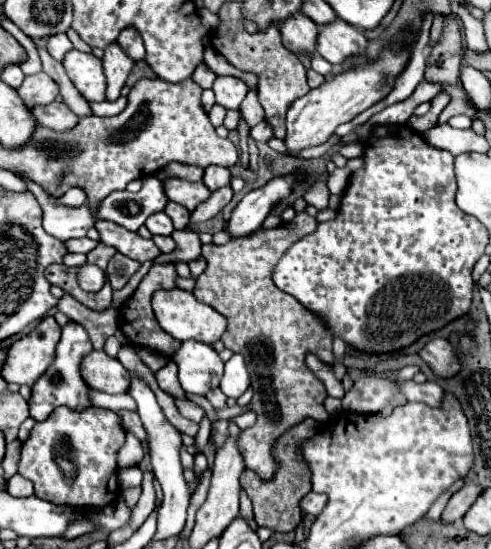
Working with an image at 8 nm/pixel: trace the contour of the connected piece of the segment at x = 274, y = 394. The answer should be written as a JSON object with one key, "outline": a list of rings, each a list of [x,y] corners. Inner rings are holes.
{"outline":[[[303,211],[275,229],[261,227],[252,235],[232,239],[224,245],[209,243],[201,248],[207,267],[199,275],[193,295],[227,319],[227,333],[221,335],[221,341],[227,349],[243,355],[249,369],[255,391],[251,411],[257,413],[257,421],[253,427],[241,431],[241,457],[245,457],[245,467],[253,469],[265,481],[277,473],[273,457],[275,441],[303,419],[323,421],[329,417],[323,407],[327,397],[325,385],[307,367],[305,357],[313,353],[321,363],[333,365],[331,333],[321,319],[307,311],[295,297],[277,289],[271,279],[273,267],[283,253],[301,237],[313,233],[315,225],[315,217]]]}

